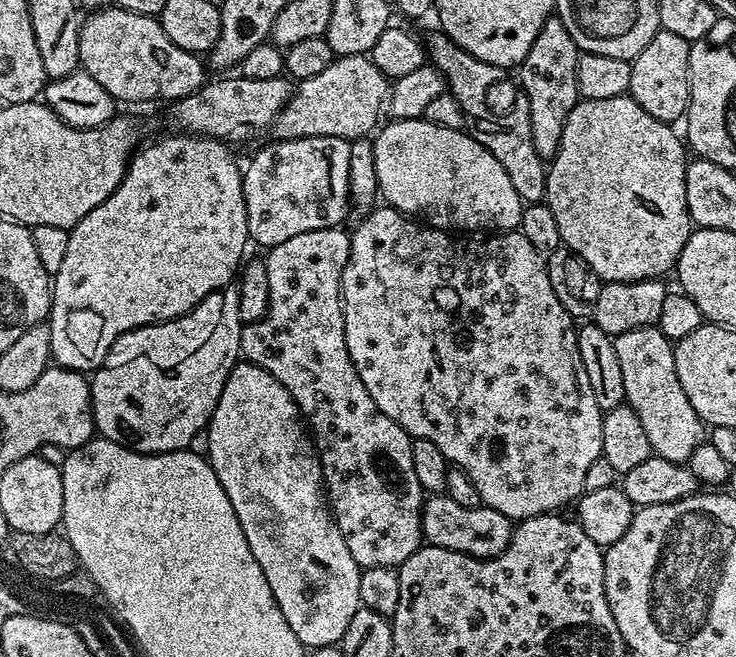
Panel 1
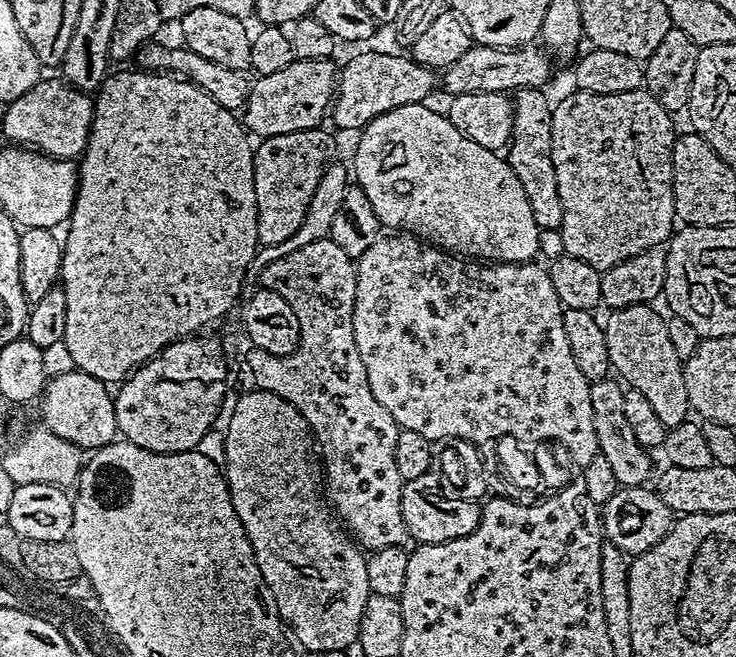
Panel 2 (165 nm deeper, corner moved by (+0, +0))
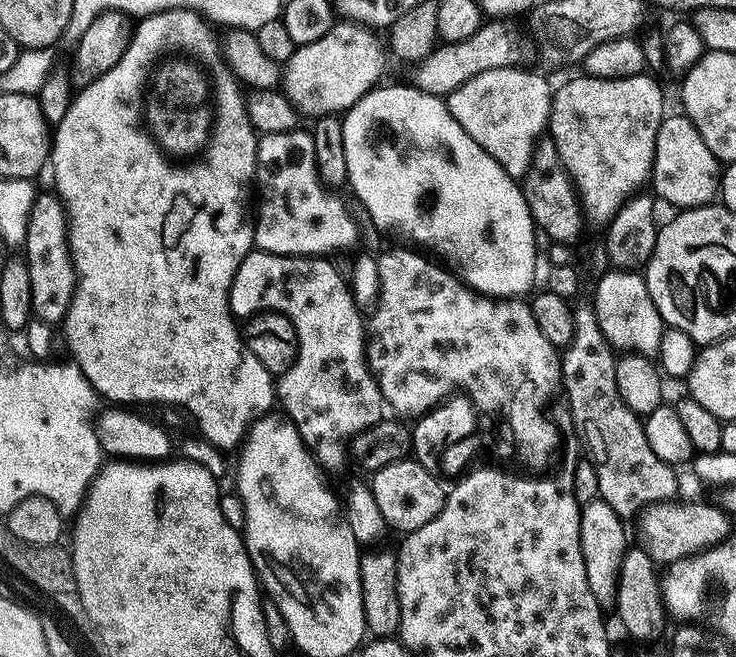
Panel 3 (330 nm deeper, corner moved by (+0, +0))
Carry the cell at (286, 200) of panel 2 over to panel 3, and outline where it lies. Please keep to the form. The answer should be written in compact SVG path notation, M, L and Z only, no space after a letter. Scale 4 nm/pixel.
M293 130L290 132L266 132L259 137L256 146L256 178L254 181L255 187L258 189L258 196L260 192L260 209L255 209L254 212L254 244L259 251L273 252L279 256L315 256L317 258L323 257L325 254L332 254L328 252L336 252L341 250L342 235L355 231L355 222L352 221L352 216L348 213L348 208L339 200L339 195L333 194L325 185L320 182L320 175L316 172L316 159L314 158L314 142L312 141L311 131Z

